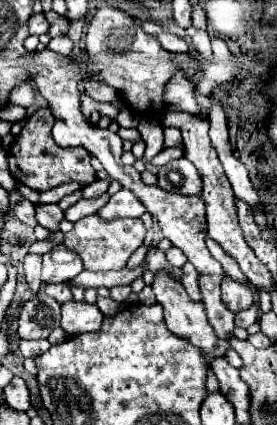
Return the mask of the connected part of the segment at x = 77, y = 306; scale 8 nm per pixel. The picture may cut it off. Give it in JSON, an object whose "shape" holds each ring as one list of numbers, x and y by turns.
{"shape":[[67,300,61,304,61,328,69,336,77,336,83,332,95,332,101,328,103,314,95,304]]}

